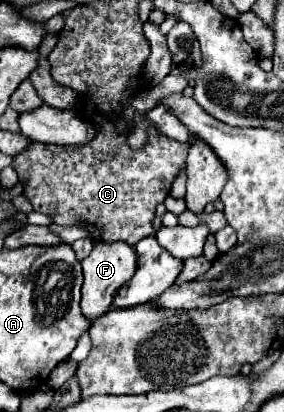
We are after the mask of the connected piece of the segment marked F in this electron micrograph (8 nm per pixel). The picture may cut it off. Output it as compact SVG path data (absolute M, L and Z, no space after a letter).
M99 241L99 243L95 243L91 255L81 261L81 265L83 265L83 277L85 277L83 289L81 289L81 293L83 293L81 311L89 321L93 321L95 317L101 317L103 313L111 311L111 303L113 303L117 289L135 275L137 255L135 255L135 249L123 241L119 241L119 243Z

